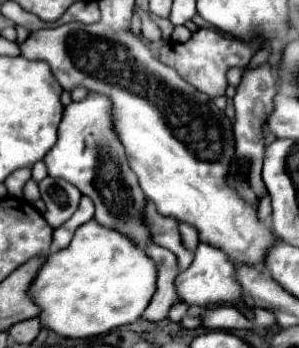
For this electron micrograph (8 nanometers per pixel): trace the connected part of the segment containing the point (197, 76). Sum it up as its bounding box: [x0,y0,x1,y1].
[160,29,260,99]

